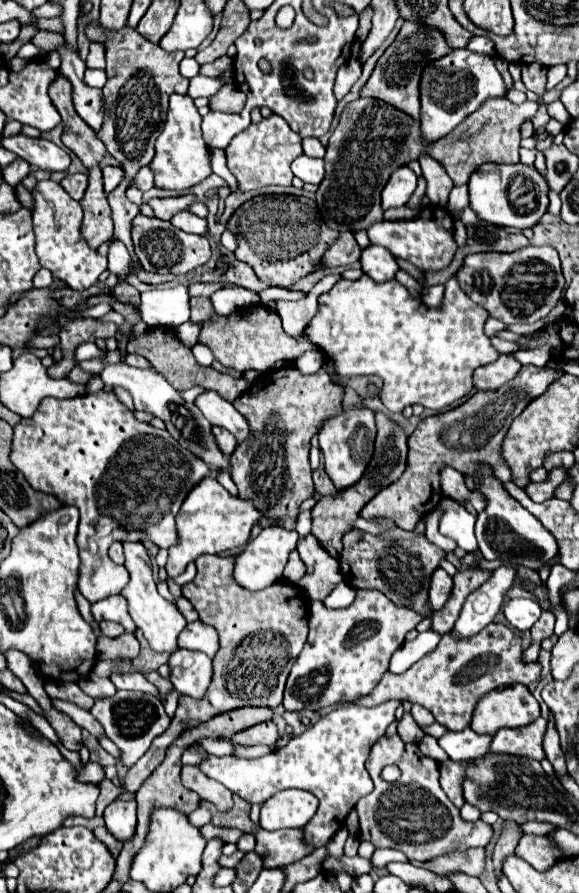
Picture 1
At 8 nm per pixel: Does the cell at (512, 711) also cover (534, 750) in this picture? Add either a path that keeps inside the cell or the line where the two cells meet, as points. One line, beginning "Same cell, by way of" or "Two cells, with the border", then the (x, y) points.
Two cells, with the border (493, 736), (500, 728), (521, 728), (531, 724), (536, 718), (541, 717)

